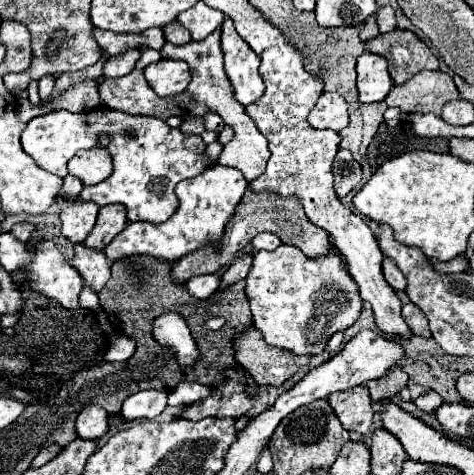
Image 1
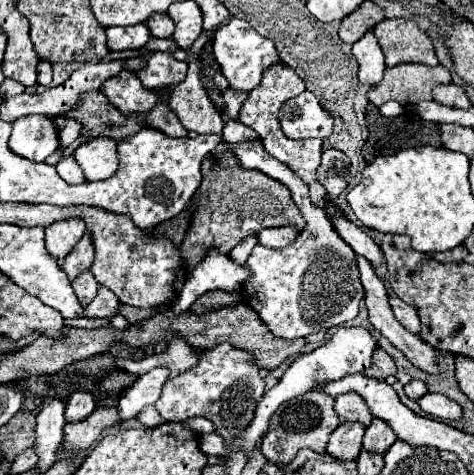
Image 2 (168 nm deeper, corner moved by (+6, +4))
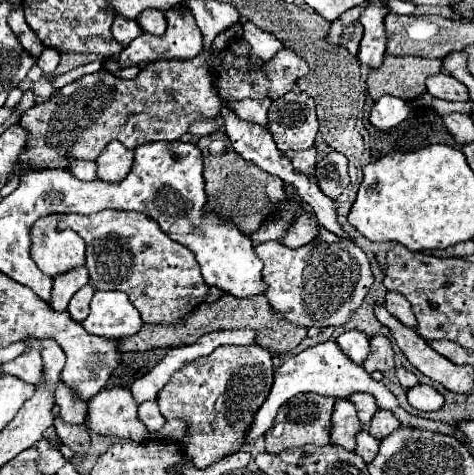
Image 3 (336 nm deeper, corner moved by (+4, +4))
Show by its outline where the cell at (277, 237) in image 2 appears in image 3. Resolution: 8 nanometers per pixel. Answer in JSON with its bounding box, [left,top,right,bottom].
[283,211,321,249]

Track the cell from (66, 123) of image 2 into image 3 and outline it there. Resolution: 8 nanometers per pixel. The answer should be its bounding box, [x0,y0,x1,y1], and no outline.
[69,159,97,181]

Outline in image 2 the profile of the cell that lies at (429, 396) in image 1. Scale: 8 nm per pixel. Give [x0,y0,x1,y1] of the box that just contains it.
[405,381,427,401]

